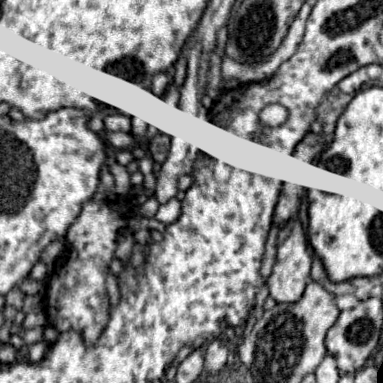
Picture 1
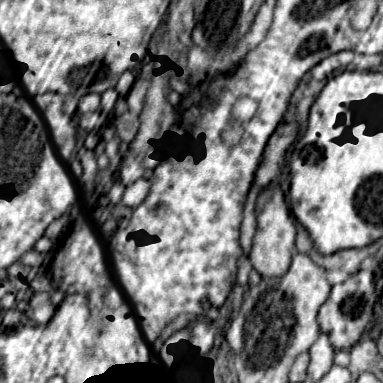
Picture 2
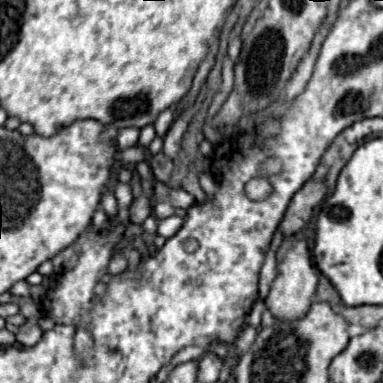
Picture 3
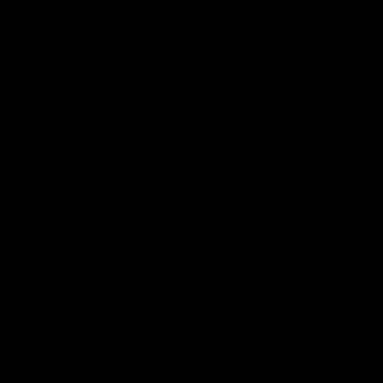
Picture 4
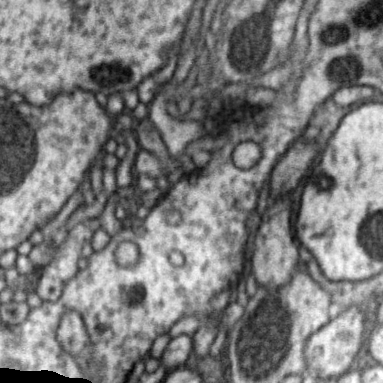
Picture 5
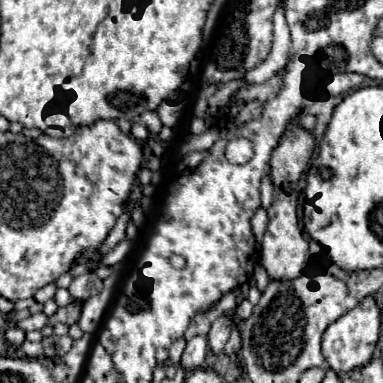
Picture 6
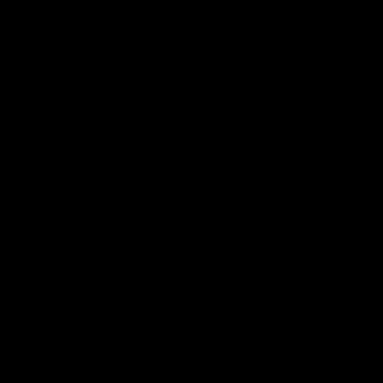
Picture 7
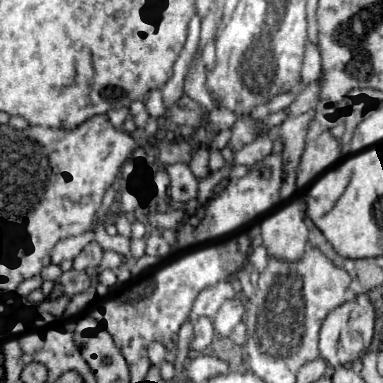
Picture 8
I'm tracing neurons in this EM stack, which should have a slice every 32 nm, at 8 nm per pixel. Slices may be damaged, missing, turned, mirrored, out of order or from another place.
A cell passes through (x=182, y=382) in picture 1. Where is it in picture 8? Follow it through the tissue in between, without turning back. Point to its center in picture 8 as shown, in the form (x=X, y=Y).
(x=204, y=330)

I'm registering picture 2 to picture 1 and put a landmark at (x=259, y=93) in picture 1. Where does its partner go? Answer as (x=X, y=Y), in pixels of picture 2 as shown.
(x=228, y=84)

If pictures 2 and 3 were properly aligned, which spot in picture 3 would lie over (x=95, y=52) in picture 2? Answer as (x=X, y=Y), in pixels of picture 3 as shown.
(x=142, y=84)

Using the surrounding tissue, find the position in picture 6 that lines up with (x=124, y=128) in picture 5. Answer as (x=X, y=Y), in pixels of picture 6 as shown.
(x=153, y=153)

